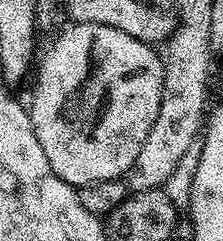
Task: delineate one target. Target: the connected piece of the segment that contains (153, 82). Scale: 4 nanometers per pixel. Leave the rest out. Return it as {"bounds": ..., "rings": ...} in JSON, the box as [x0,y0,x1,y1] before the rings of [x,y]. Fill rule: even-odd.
{"bounds":[28,23,165,188],"rings":[[[73,23],[50,45],[45,56],[40,56],[35,67],[37,84],[33,87],[33,104],[28,104],[29,120],[33,123],[35,137],[39,137],[39,145],[43,145],[43,153],[47,153],[47,161],[51,161],[51,169],[63,181],[78,188],[95,181],[107,181],[128,176],[133,170],[135,161],[139,157],[139,149],[143,149],[143,141],[147,141],[147,133],[151,133],[151,125],[155,125],[155,117],[159,117],[159,101],[163,97],[163,77],[165,64],[162,56],[157,55],[150,44],[139,41],[119,29],[111,29],[111,25],[95,25],[94,23]]]}

